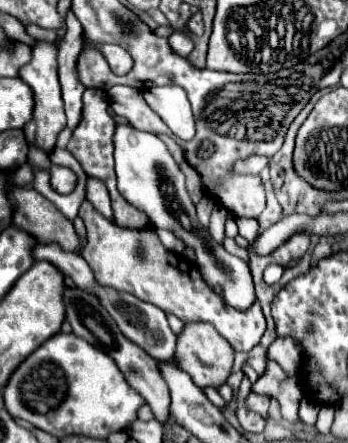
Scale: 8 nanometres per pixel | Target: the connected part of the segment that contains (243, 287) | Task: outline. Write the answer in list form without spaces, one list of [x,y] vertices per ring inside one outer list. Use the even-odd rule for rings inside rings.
[[[117,123],[113,143],[115,143],[115,173],[117,173],[119,193],[131,205],[145,211],[155,229],[169,229],[171,233],[175,233],[175,237],[181,237],[183,241],[187,241],[189,247],[193,247],[197,251],[199,271],[203,273],[205,281],[209,281],[209,285],[213,285],[213,289],[217,289],[229,301],[229,305],[233,305],[237,309],[249,309],[249,305],[253,303],[253,297],[255,297],[251,271],[245,261],[227,253],[221,245],[217,245],[207,235],[207,231],[201,229],[201,225],[195,217],[195,205],[185,187],[185,175],[181,173],[179,163],[173,159],[167,145],[155,133],[139,131],[127,123]],[[163,181],[167,181],[171,185],[173,193],[169,193],[169,195],[161,193]]]

